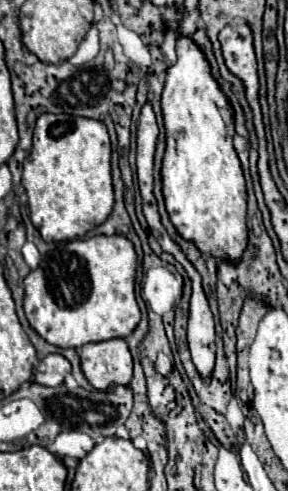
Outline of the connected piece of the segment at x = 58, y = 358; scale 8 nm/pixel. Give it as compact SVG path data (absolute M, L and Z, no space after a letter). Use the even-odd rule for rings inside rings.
M53 353L53 355L47 355L43 361L39 361L37 369L39 369L39 373L35 375L37 383L45 387L59 387L65 375L71 373L71 363L63 355Z

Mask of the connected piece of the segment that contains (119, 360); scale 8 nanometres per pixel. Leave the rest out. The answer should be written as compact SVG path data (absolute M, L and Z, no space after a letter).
M109 339L83 345L81 369L87 375L87 381L99 391L127 385L133 375L133 359L127 341Z

